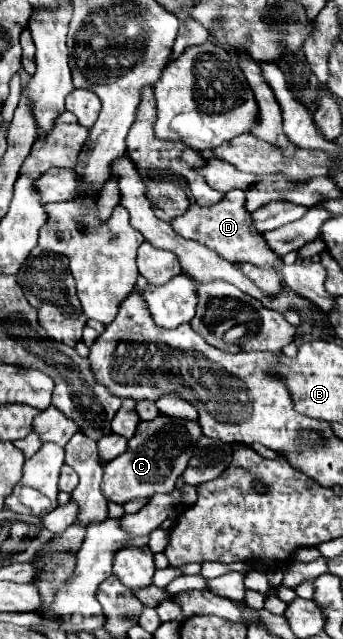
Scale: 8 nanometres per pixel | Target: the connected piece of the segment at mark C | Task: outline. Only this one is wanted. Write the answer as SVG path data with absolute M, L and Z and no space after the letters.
M163 415L155 421L141 421L135 437L129 439L129 443L127 443L127 451L105 465L105 475L103 475L103 483L101 483L101 491L103 491L105 499L123 505L123 503L139 499L139 497L153 497L157 493L171 493L175 489L177 477L183 473L183 469L187 467L187 461L191 459L191 449L183 439L191 437L191 445L193 445L193 441L197 441L199 435L201 435L199 425L191 423L191 421L189 423L177 423L175 427L165 427Z

